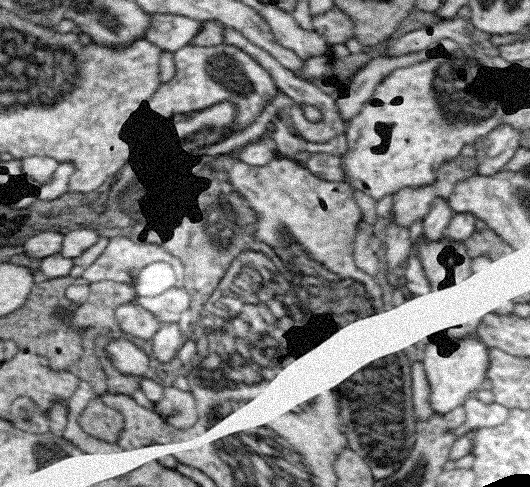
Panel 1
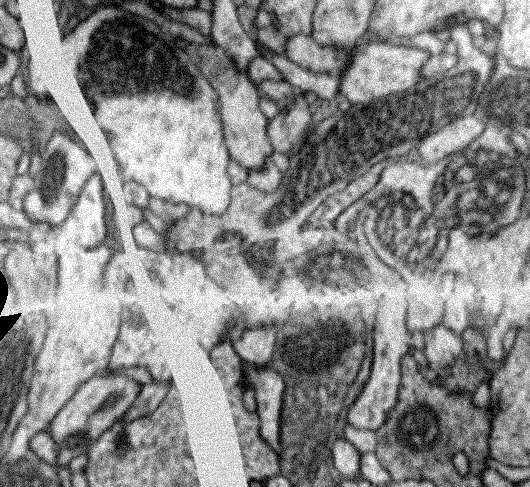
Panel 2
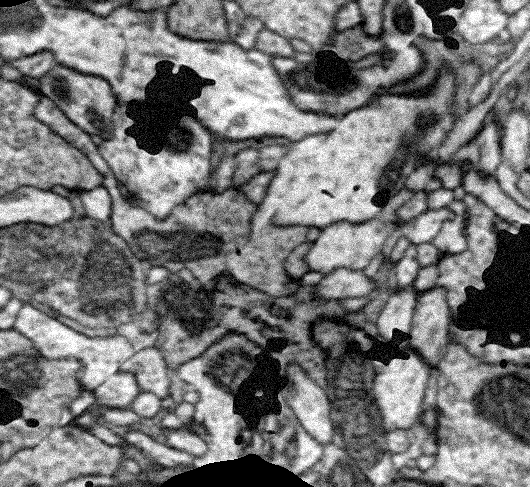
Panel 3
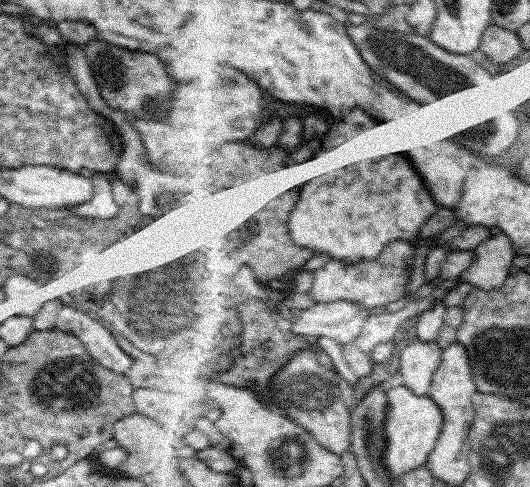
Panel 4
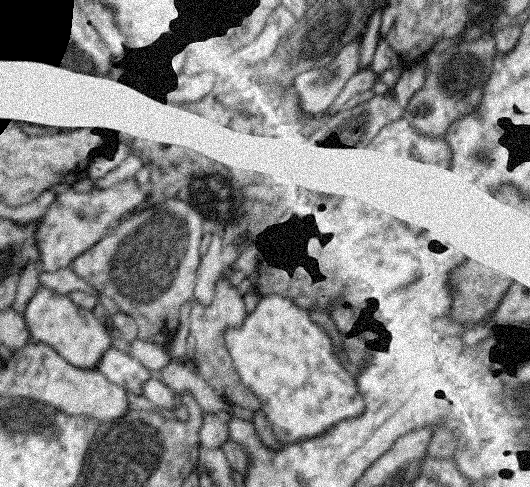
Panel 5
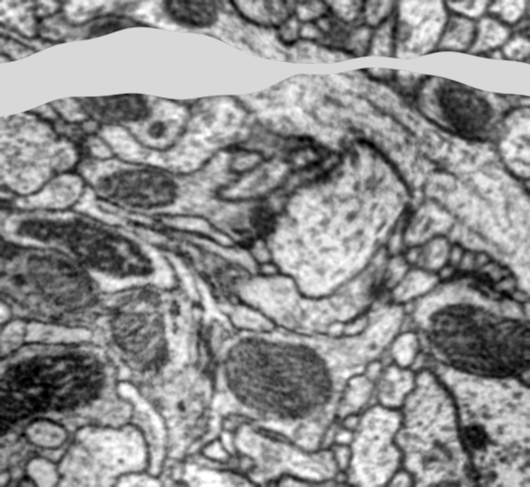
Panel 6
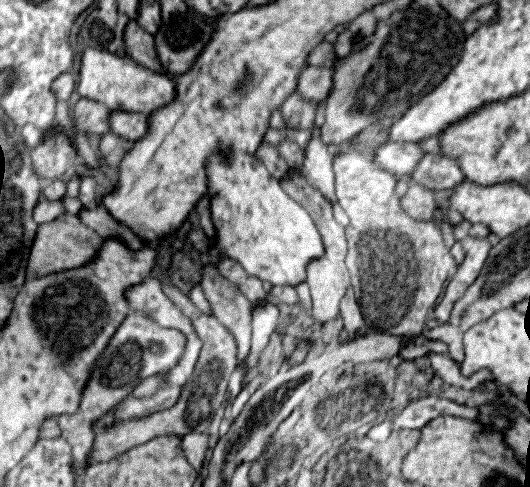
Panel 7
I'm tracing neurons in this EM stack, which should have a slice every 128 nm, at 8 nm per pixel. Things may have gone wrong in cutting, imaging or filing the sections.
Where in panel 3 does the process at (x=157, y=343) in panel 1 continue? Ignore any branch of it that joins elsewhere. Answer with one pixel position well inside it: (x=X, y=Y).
(x=147, y=406)

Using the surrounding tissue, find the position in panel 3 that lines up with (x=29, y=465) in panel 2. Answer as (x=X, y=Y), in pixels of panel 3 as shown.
(x=33, y=31)

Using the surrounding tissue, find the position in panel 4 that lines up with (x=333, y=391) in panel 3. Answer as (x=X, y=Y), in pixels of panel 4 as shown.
(x=355, y=409)

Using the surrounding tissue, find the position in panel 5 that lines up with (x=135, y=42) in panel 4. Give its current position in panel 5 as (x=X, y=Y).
(x=496, y=97)

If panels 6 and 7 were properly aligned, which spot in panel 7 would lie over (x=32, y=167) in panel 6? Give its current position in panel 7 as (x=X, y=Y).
(x=168, y=472)

